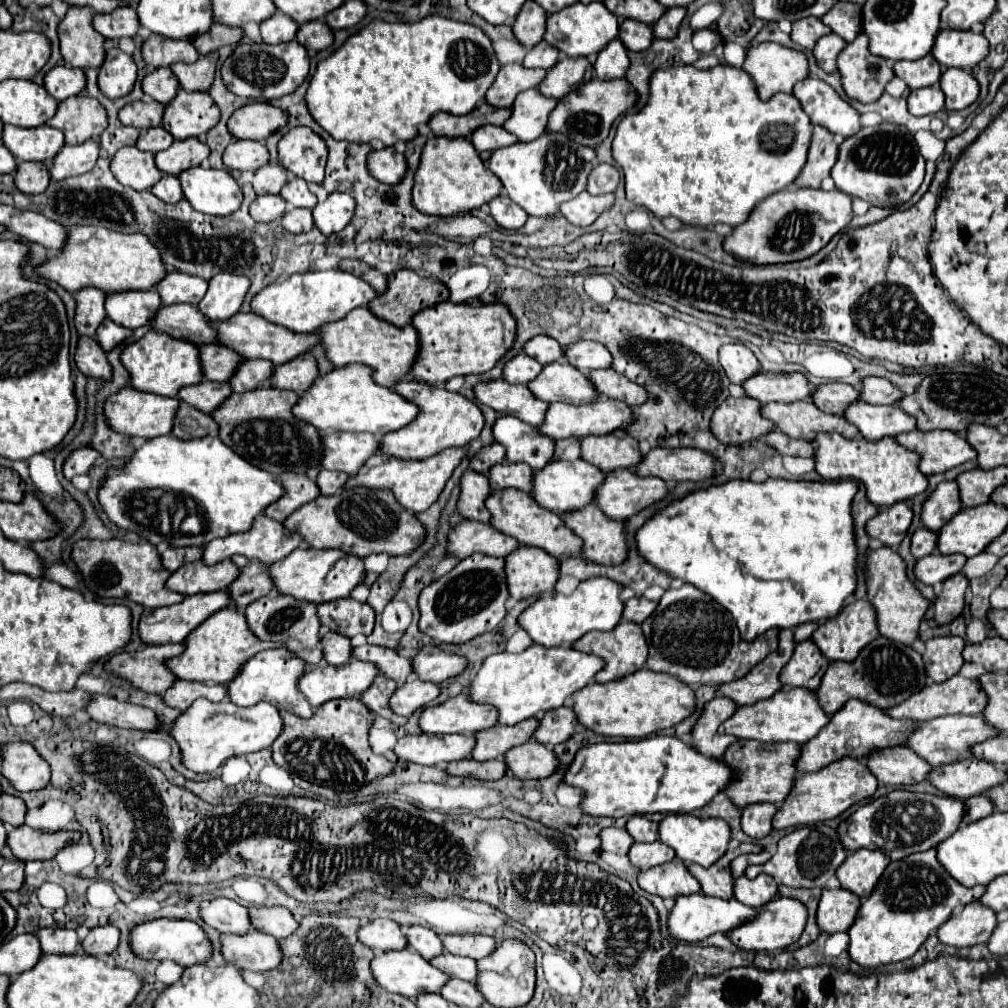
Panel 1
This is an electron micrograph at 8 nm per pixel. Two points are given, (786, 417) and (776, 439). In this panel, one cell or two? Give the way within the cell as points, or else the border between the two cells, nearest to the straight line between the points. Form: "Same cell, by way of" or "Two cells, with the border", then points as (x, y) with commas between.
Two cells, with the border (776, 429), (781, 430), (781, 432), (784, 432), (785, 434), (788, 434), (789, 438), (812, 441)

